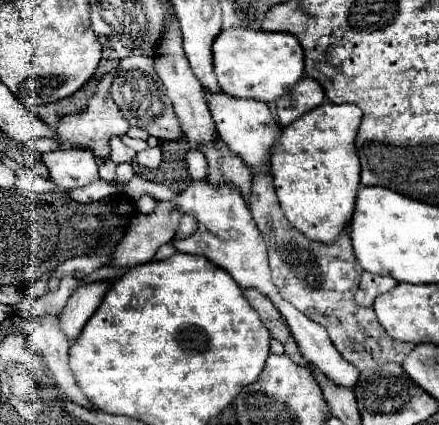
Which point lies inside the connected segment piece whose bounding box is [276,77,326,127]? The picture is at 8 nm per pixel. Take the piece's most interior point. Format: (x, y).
(308, 94)

